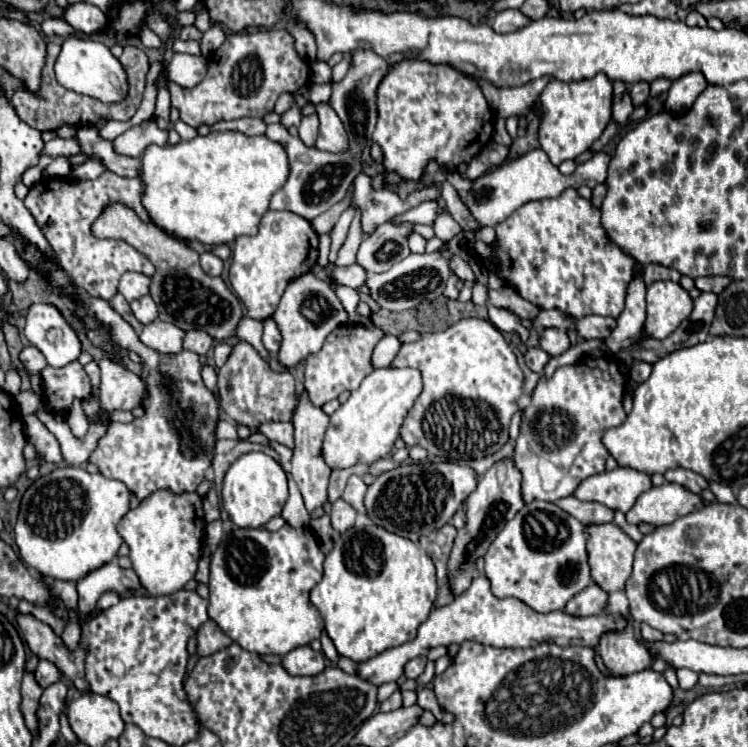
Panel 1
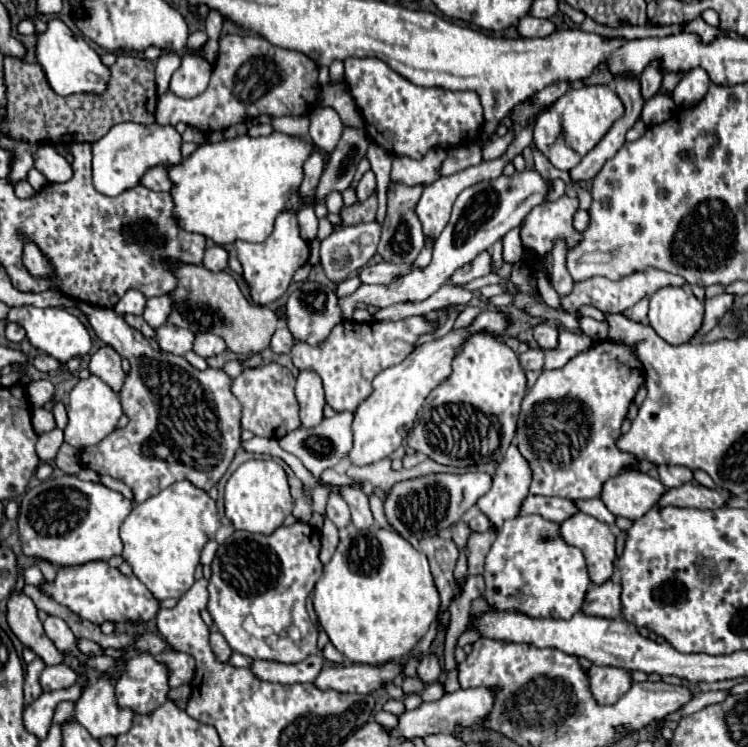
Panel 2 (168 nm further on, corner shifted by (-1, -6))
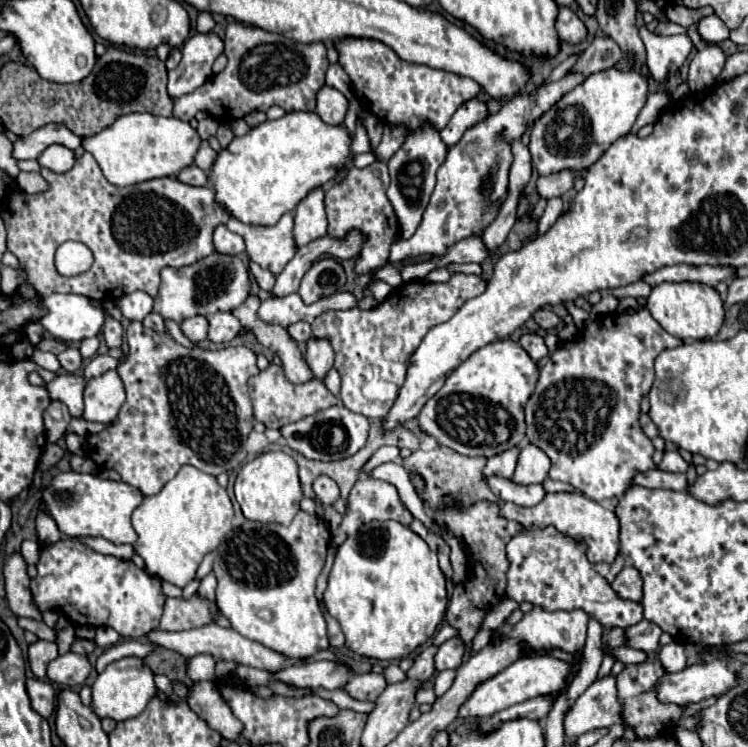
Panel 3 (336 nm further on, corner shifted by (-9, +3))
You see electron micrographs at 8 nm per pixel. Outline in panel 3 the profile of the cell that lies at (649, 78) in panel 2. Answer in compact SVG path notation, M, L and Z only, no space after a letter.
M639 27L639 31L647 49L647 69L655 81L663 81L673 75L687 61L693 49L689 35L659 37L647 27Z

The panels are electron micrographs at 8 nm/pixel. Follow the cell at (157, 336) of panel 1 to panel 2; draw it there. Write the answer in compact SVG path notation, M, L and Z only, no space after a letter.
M165 324L161 328L155 330L155 342L159 344L159 348L163 352L171 352L171 354L187 354L193 346L193 340L195 336L185 330L185 328L179 328L179 326L171 326L171 324Z

